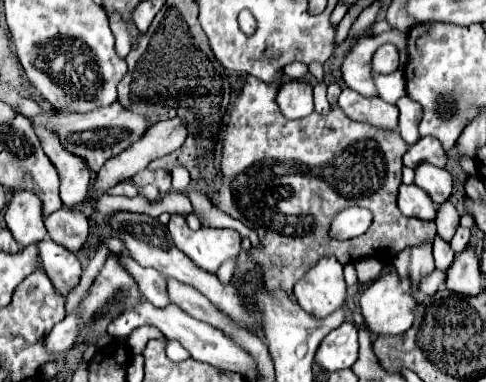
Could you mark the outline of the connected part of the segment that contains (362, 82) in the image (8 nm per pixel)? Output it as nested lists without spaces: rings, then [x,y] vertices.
[[[400,31],[368,35],[358,39],[358,43],[352,47],[350,55],[344,59],[344,65],[342,65],[342,77],[350,89],[354,89],[364,97],[378,97],[376,85],[374,85],[372,55],[380,45],[388,41],[396,43],[400,49],[406,49],[406,35]]]

